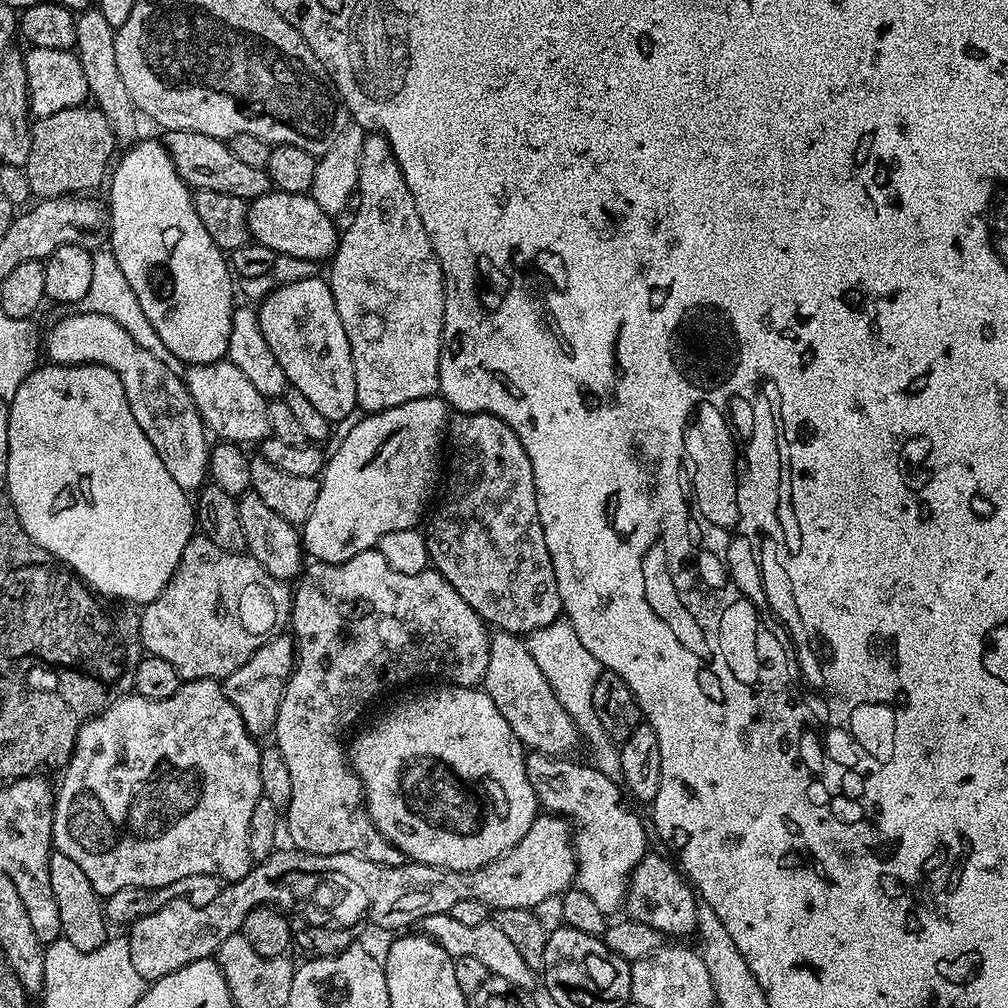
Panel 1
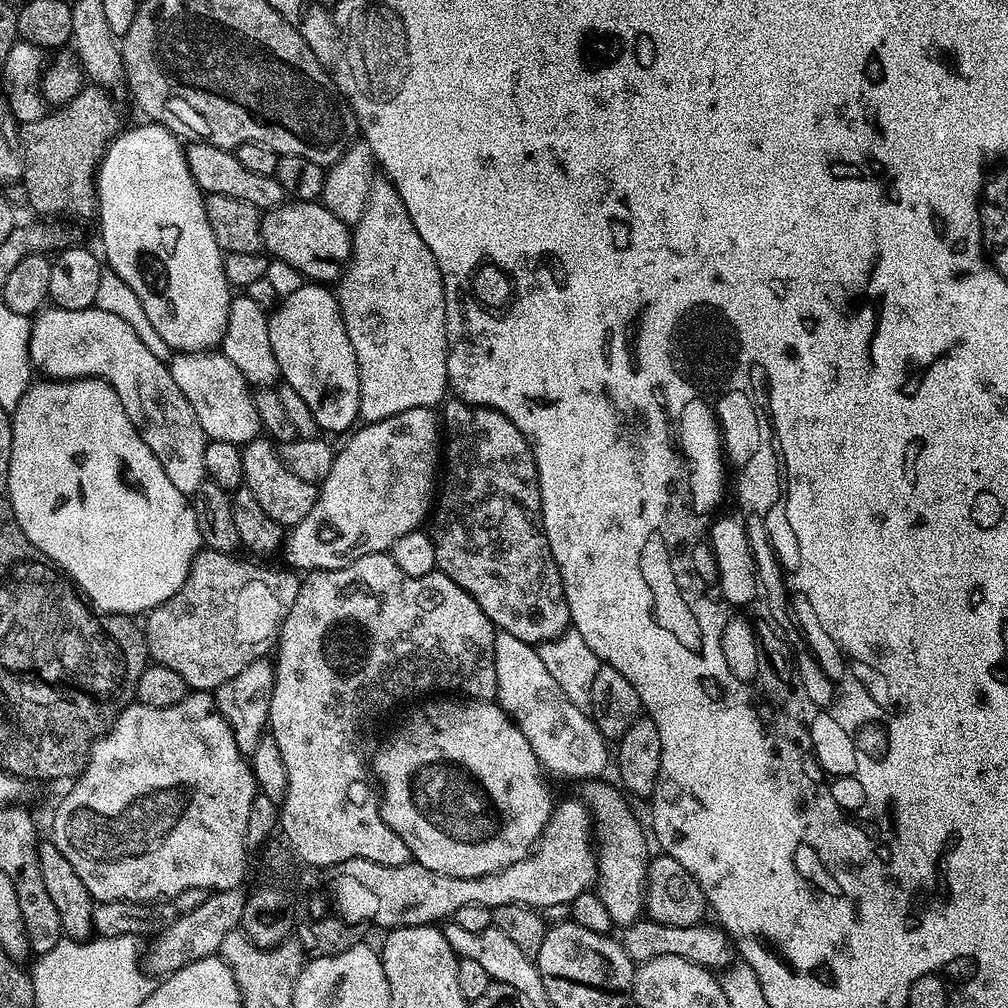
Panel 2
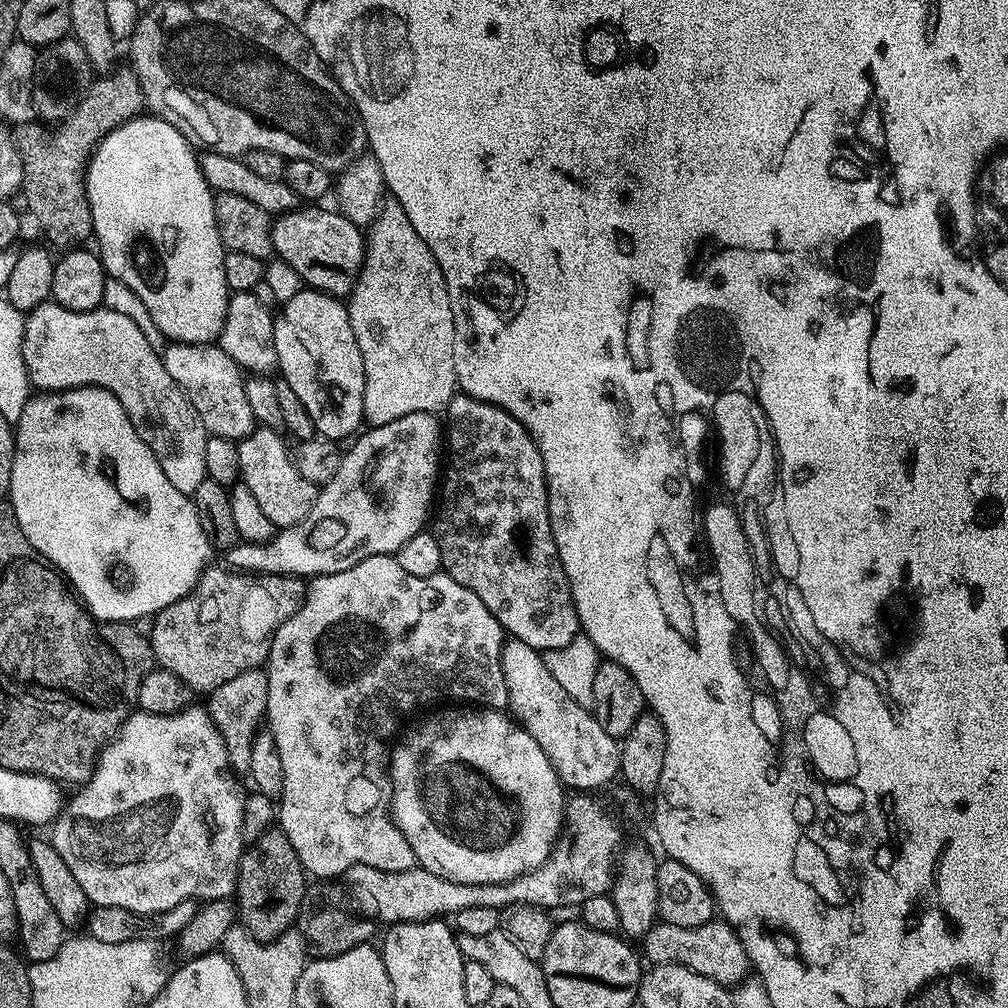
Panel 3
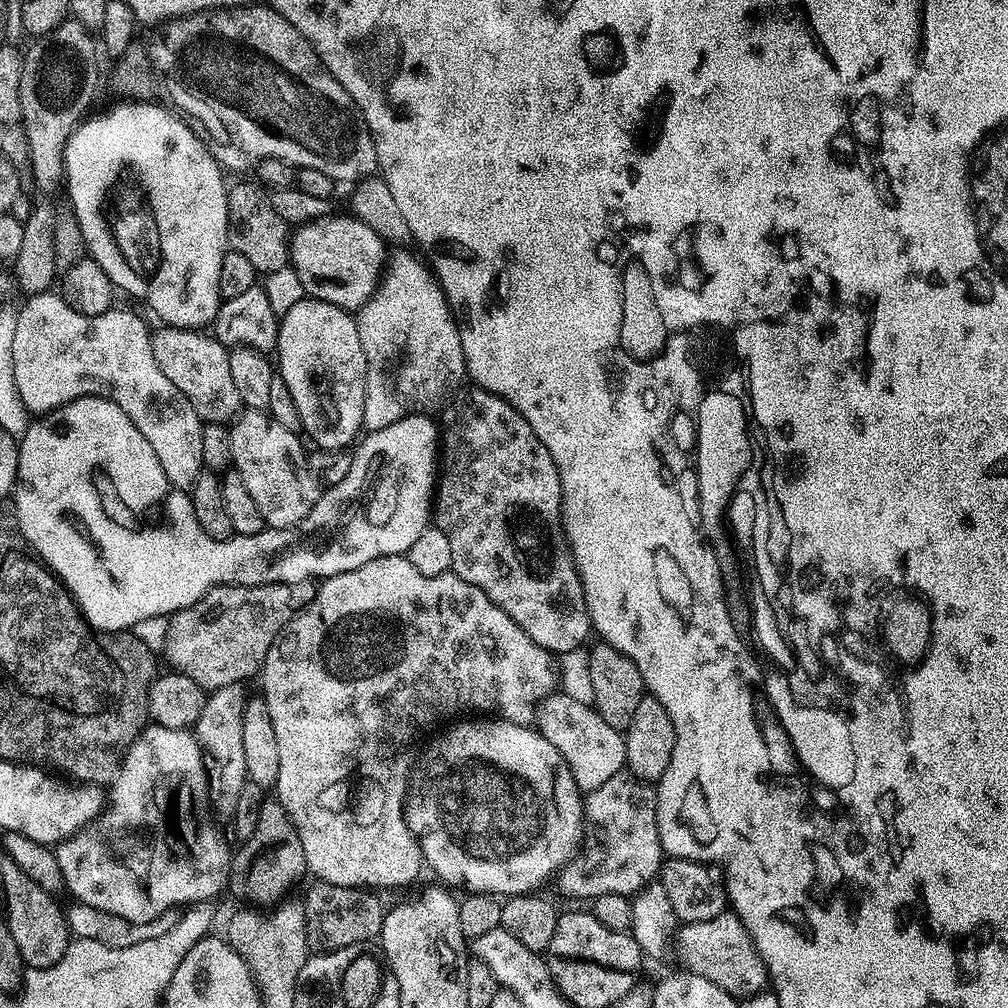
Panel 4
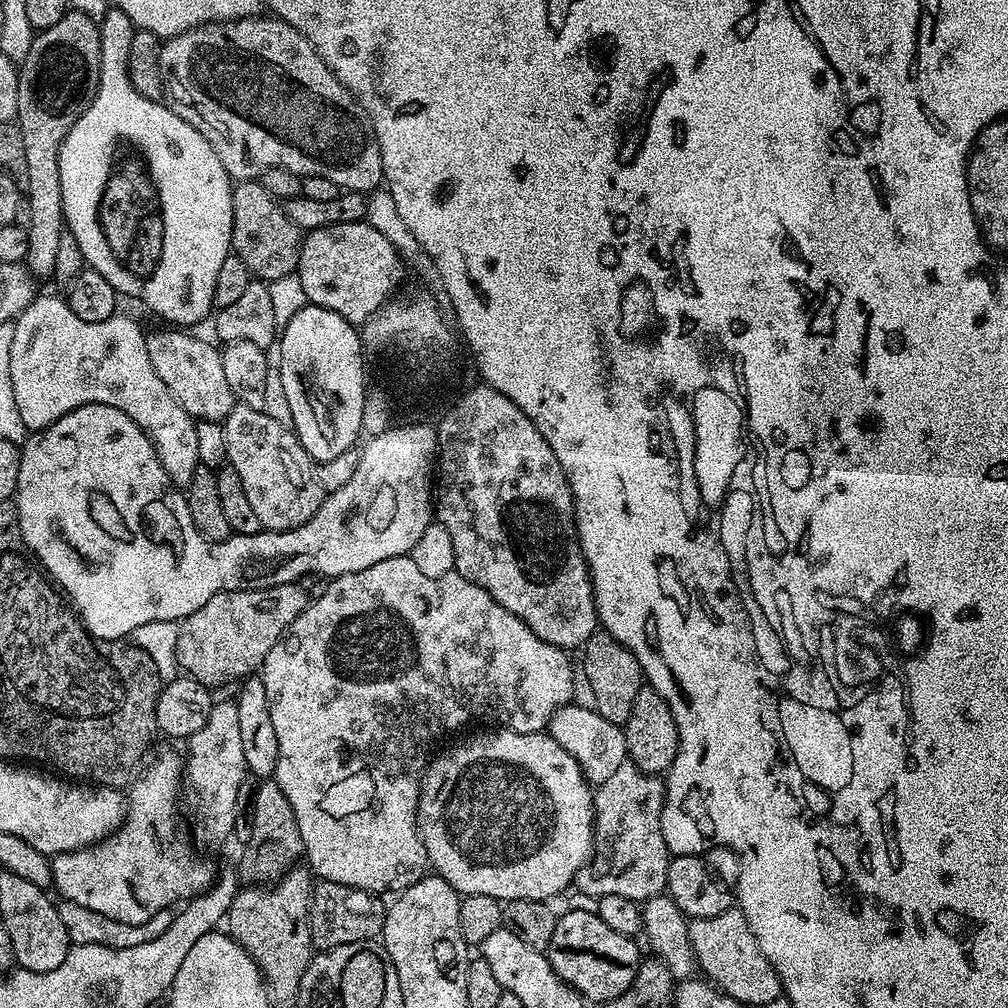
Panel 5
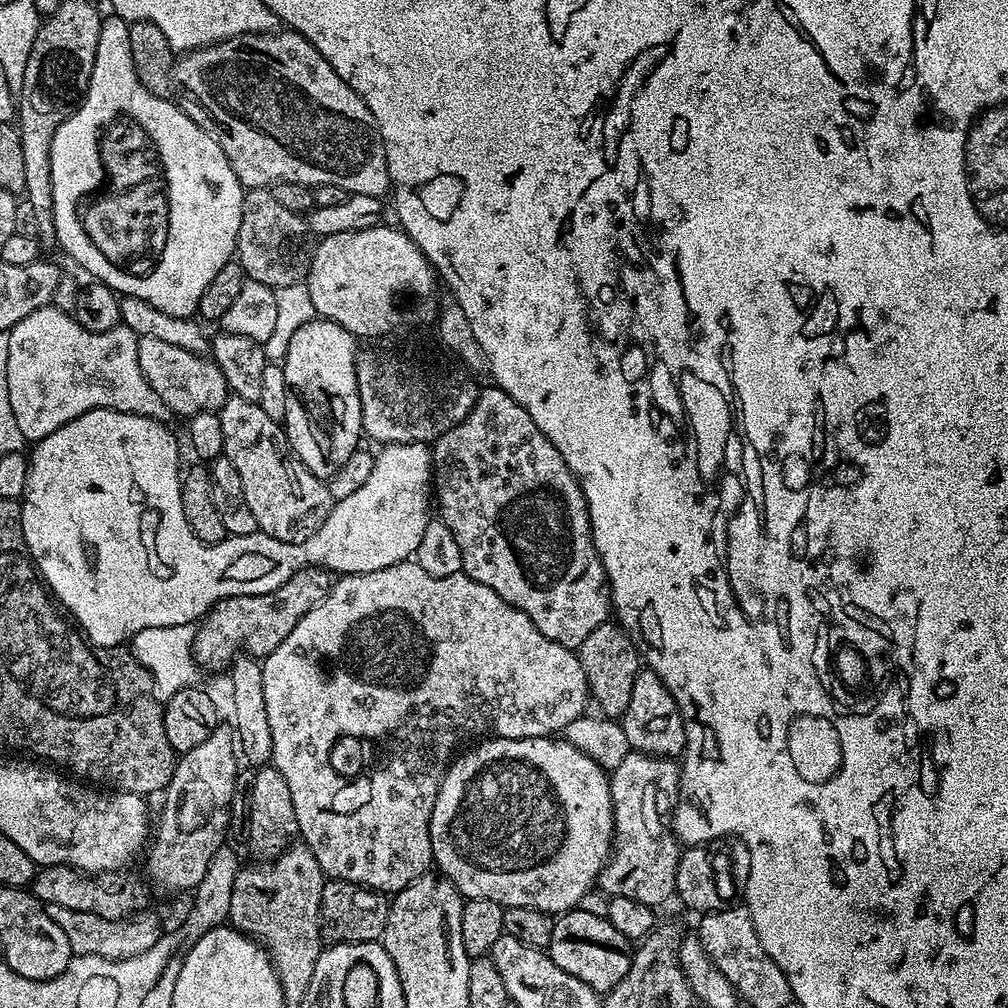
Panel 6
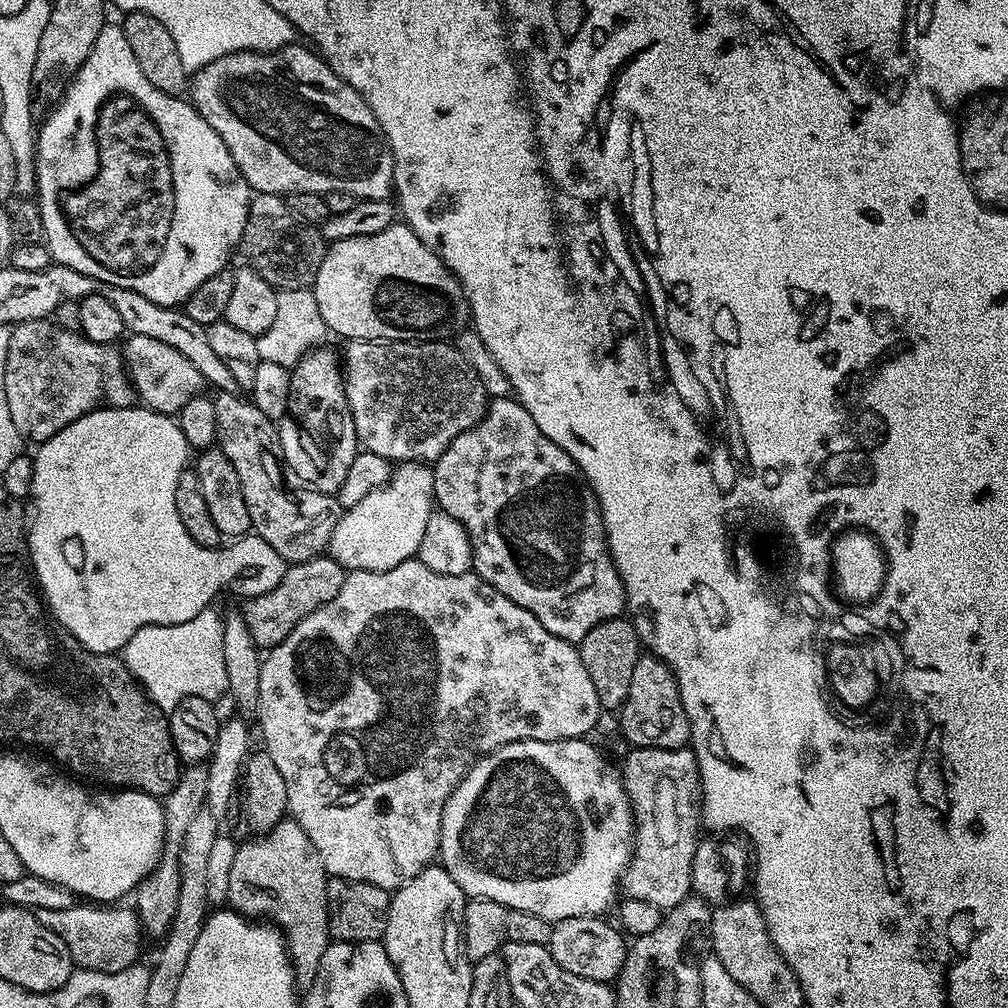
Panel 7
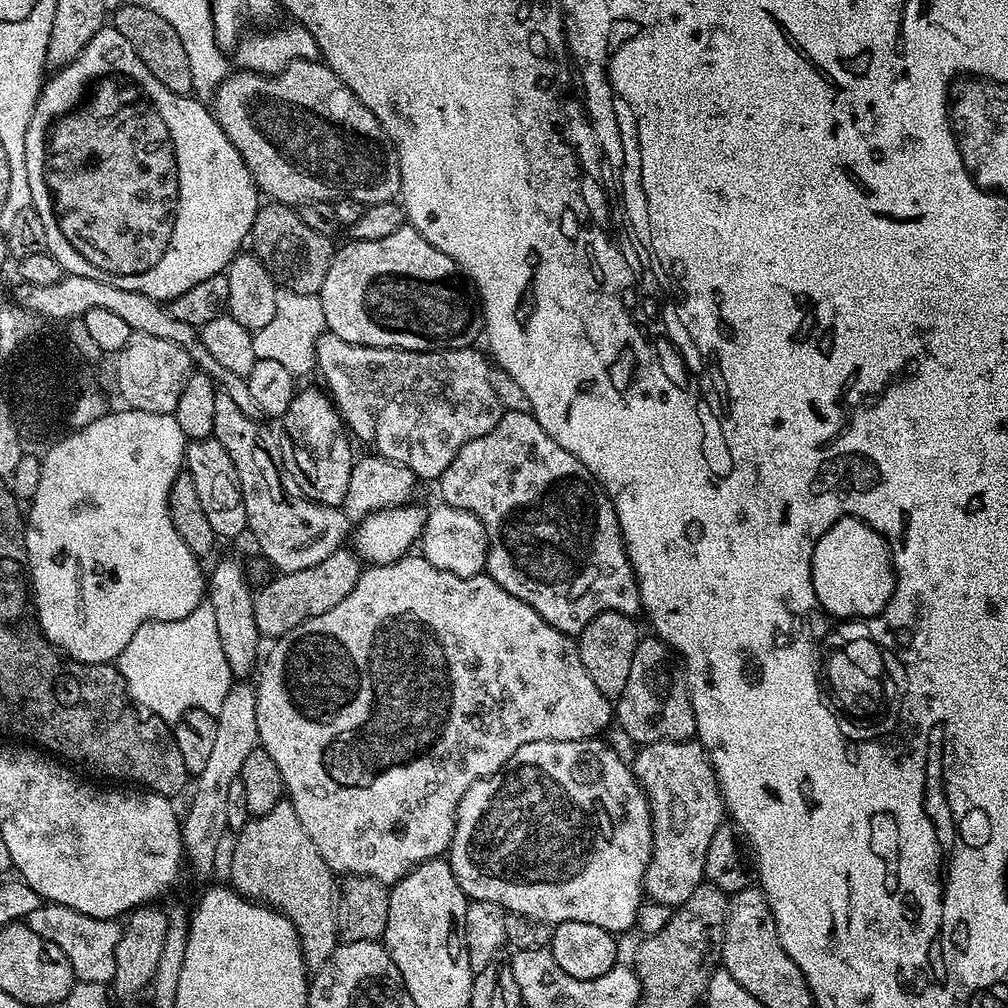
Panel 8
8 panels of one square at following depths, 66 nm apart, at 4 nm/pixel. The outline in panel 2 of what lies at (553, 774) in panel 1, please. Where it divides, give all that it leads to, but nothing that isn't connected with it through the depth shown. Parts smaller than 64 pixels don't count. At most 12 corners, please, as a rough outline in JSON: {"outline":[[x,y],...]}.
{"outline":[[589,779],[598,893],[617,929],[645,915],[646,828],[615,783]]}

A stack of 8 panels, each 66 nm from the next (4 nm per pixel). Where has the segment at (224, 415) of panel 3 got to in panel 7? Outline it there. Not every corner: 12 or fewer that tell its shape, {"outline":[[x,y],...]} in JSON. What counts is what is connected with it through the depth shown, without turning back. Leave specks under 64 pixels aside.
{"outline":[[129,335],[122,355],[143,407],[176,414],[205,391],[174,346]]}

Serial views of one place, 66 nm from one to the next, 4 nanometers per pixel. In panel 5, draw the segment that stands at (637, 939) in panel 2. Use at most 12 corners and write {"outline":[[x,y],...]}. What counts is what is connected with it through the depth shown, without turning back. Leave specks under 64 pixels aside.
{"outline":[[739,907],[692,920],[699,971],[742,1006],[781,999]]}

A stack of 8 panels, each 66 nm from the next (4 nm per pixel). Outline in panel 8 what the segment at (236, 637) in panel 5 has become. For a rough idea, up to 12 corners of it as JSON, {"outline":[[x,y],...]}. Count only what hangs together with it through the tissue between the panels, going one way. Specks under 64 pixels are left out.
{"outline":[[342,546],[252,597],[261,637],[334,610],[362,561]]}

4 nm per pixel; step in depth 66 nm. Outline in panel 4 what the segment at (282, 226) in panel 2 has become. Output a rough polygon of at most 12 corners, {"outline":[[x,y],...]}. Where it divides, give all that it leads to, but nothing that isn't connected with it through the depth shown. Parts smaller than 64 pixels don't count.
{"outline":[[352,214],[299,225],[290,267],[305,297],[359,310],[385,241]]}

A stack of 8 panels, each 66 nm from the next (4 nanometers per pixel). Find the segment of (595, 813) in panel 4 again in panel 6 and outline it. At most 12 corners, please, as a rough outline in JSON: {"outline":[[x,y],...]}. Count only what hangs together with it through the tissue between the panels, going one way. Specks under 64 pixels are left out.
{"outline":[[630,751],[610,772],[604,896],[673,899],[682,845],[660,813],[680,764]]}

